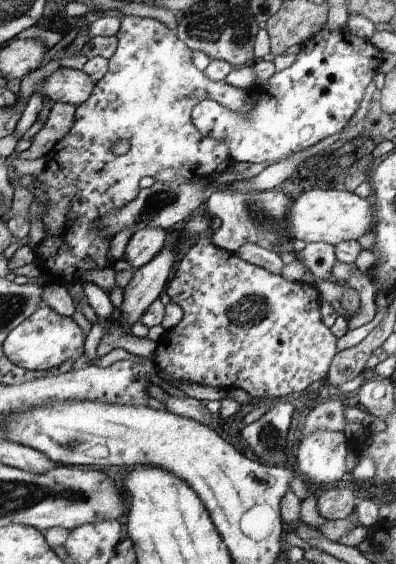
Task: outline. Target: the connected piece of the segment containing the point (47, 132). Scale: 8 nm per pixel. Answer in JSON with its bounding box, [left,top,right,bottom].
[17,102,76,160]

